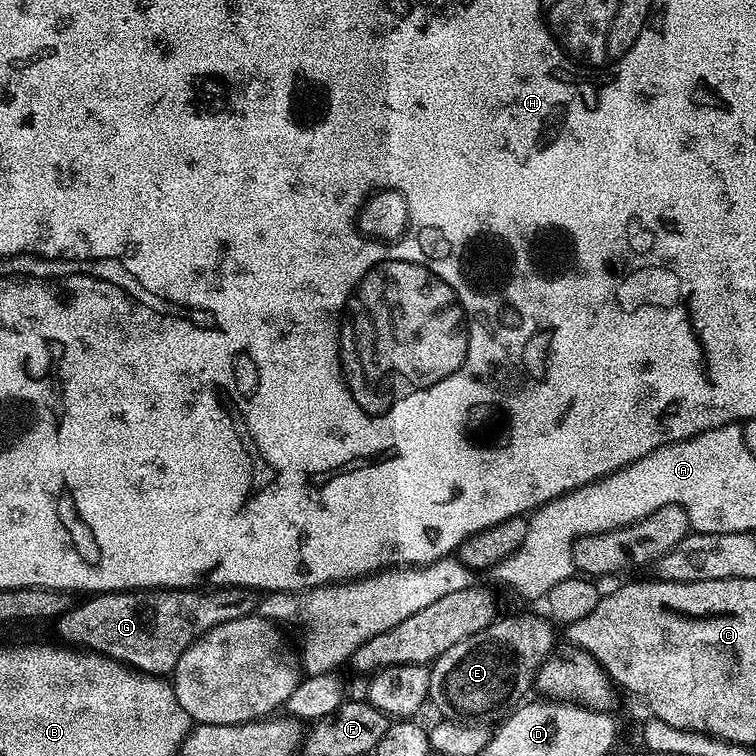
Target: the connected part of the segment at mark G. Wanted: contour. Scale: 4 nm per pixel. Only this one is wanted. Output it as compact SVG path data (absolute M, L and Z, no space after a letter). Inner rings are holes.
M162 588L159 590L137 590L134 592L102 592L89 595L81 604L73 603L54 620L56 632L63 643L80 650L108 656L120 664L145 672L148 676L167 677L178 666L178 658L202 634L222 626L222 622L234 622L234 618L253 615L258 596L251 588Z

